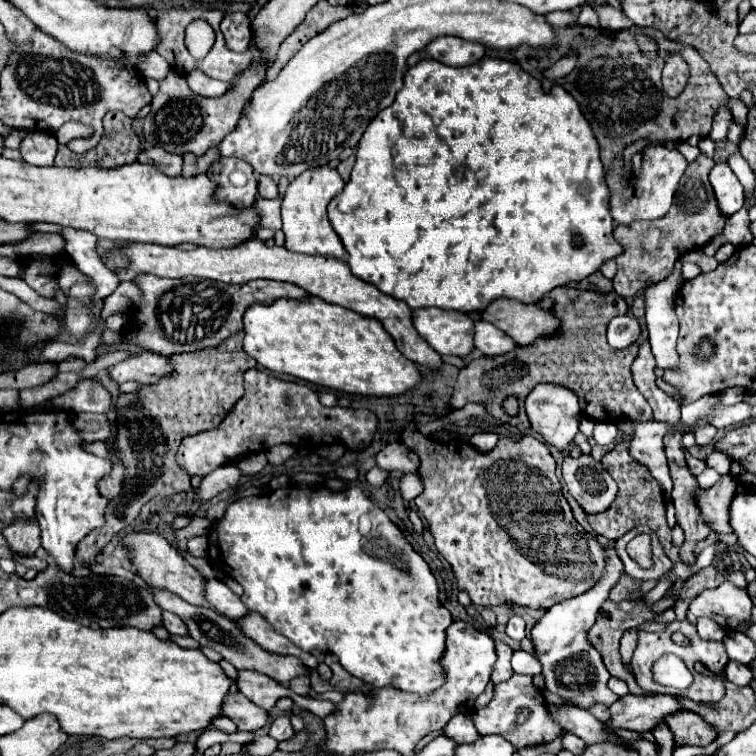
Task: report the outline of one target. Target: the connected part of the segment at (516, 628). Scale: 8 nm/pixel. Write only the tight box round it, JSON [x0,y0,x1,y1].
[507,616,525,640]

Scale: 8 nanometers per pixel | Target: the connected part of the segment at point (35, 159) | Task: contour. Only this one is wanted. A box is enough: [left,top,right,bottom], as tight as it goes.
[19,130,57,166]

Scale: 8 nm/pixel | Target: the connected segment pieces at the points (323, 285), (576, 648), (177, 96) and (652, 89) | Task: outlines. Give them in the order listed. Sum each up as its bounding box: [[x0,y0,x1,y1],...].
[[97,238,441,368],[531,550,623,710],[143,58,265,154],[513,24,729,172]]

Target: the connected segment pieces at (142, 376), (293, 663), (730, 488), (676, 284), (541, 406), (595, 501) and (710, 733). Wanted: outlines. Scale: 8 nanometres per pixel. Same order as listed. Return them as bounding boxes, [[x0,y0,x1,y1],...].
[[109,352,173,384],[155,592,309,684],[695,474,737,534],[643,259,683,370],[525,382,583,450],[563,454,617,514],[665,710,717,746]]

